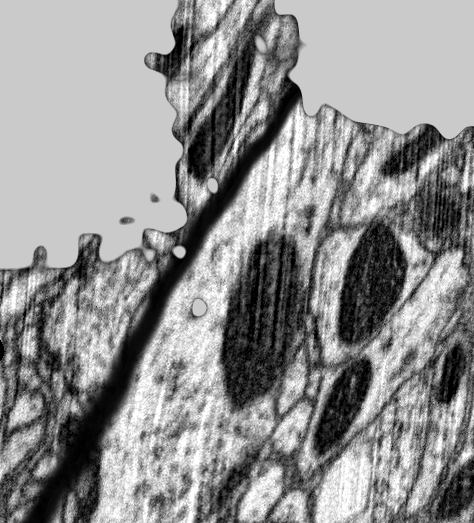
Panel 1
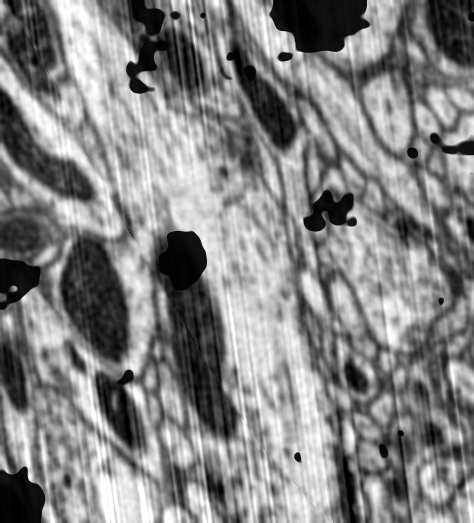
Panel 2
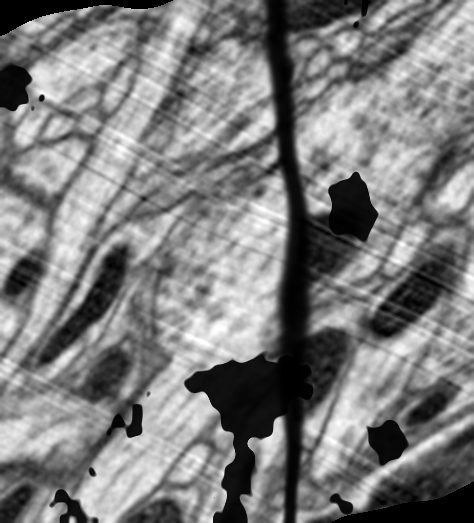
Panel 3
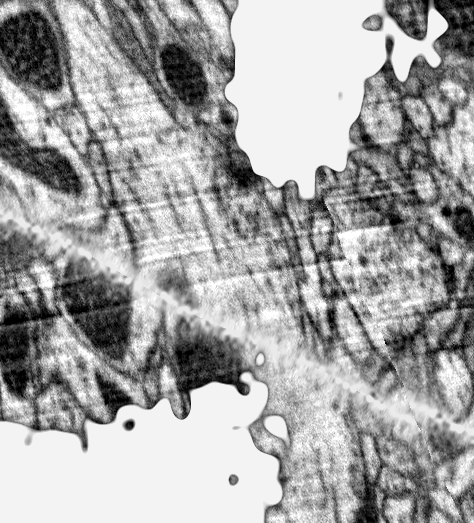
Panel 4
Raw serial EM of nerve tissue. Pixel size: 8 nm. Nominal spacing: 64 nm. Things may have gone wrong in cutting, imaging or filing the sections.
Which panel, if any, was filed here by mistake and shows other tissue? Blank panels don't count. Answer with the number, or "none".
none

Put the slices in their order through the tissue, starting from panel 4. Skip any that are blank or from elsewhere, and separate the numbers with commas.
4, 2, 1, 3

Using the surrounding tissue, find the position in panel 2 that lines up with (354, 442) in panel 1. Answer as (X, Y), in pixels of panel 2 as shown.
(118, 462)

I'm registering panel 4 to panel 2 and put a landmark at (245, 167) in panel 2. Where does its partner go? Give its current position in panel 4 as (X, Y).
(252, 188)

